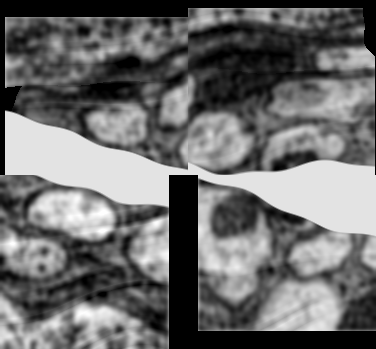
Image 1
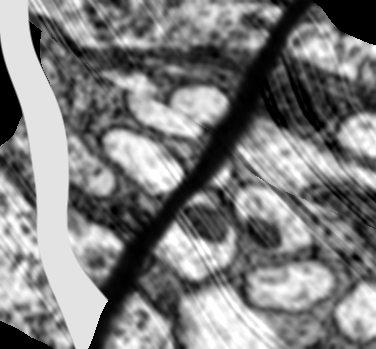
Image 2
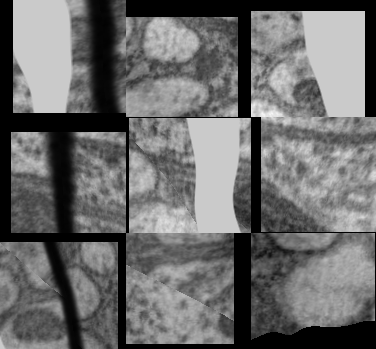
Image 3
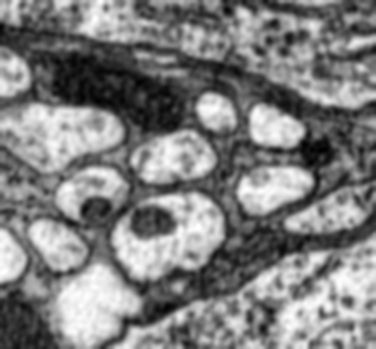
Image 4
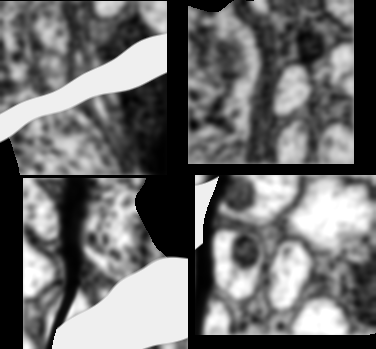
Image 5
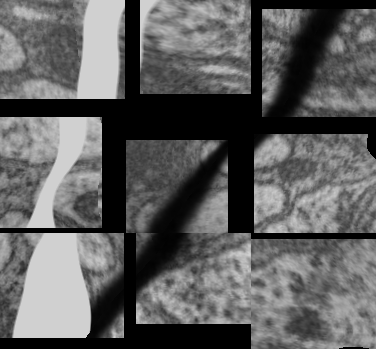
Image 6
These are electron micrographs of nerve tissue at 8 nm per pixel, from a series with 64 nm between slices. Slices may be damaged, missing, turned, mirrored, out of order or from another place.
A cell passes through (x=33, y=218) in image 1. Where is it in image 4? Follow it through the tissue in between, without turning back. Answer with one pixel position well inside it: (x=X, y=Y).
(x=264, y=189)

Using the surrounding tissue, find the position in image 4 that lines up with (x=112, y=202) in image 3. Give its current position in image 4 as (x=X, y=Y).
(x=226, y=54)

